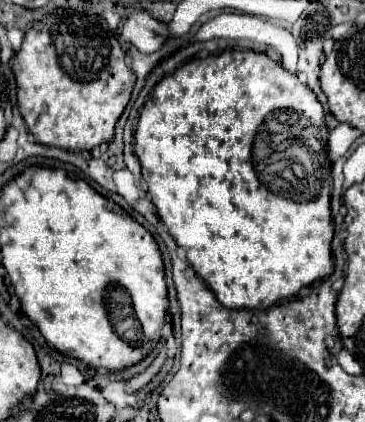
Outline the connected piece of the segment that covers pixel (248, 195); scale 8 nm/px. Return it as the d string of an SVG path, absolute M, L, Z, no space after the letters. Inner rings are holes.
M233 50L222 52L220 56L196 58L192 59L192 62L182 64L172 76L166 76L162 78L162 82L156 84L150 100L140 112L140 120L134 132L134 140L136 140L134 152L142 164L142 178L148 184L148 194L152 198L152 204L156 206L160 220L168 226L176 244L186 248L188 262L196 268L198 276L210 286L218 302L224 304L226 308L254 308L254 310L270 308L274 304L280 304L282 300L294 298L304 286L310 286L330 276L330 272L334 272L332 250L330 250L330 242L334 236L334 226L330 216L332 162L328 158L328 146L326 146L328 128L324 122L324 110L322 114L320 110L322 106L316 94L306 84L302 84L294 74L284 70L282 64L272 62L266 54L260 52ZM306 144L308 144L308 170L296 156L298 150Z

